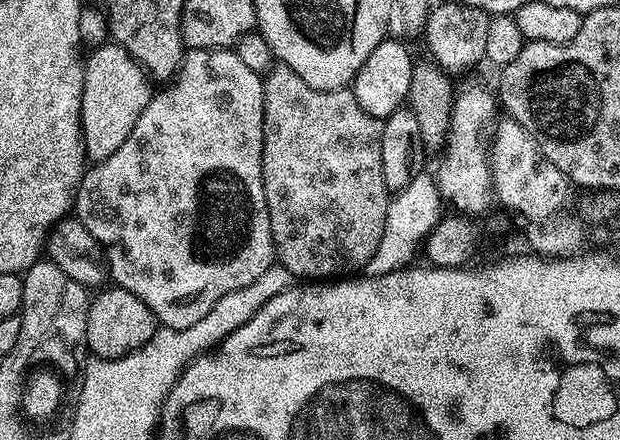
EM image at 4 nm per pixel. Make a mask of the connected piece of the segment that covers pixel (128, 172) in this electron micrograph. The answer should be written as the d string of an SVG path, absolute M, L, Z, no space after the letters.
M224 47L187 50L182 57L182 63L174 72L172 78L165 84L163 91L155 90L150 96L144 113L140 113L140 121L136 121L132 133L128 133L128 141L112 153L112 157L99 159L93 165L87 166L86 172L78 186L78 196L74 198L73 210L76 217L92 233L96 242L102 244L108 275L117 286L128 289L144 305L150 307L155 320L163 327L170 327L175 333L188 329L188 325L196 325L208 309L224 293L236 293L236 289L244 289L264 269L276 262L272 229L268 217L268 205L264 197L264 181L262 180L262 150L264 149L264 93L262 92L263 76L259 72L248 69L244 61L240 61L237 50Z

